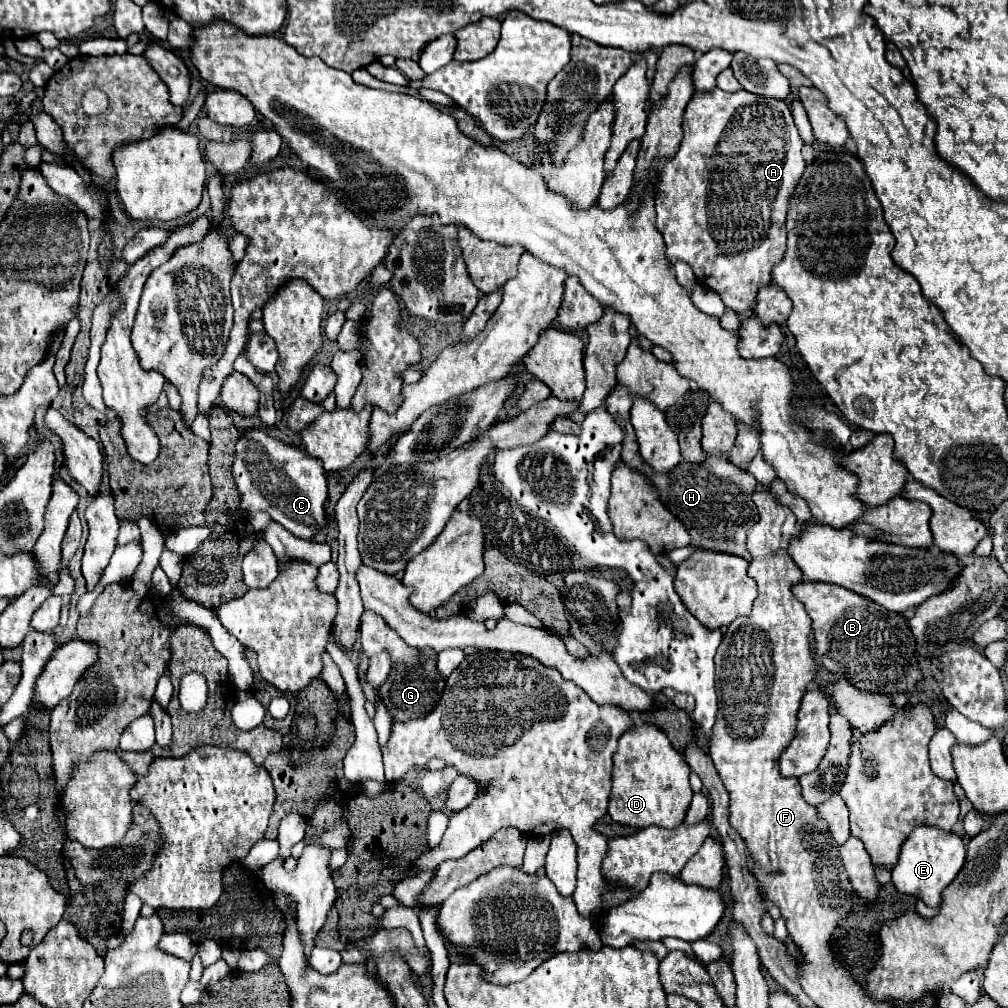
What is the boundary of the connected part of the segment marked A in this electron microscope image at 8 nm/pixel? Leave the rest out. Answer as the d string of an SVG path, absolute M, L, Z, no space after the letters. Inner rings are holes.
M714 87L708 93L694 93L690 103L686 105L682 129L684 129L684 137L682 137L680 149L670 161L666 161L664 171L660 175L660 183L658 183L658 191L656 191L656 229L664 237L666 257L668 257L670 263L686 261L694 269L698 283L716 291L722 297L722 301L728 309L742 313L756 301L758 285L772 281L772 269L784 257L784 249L786 249L786 229L784 229L784 225L786 225L786 215L788 215L788 201L794 195L794 189L796 189L796 185L798 185L798 181L804 173L804 159L802 159L804 141L798 135L798 129L794 125L794 117L792 117L788 103L778 101L778 99L760 97L760 95L748 93L744 89L734 91L734 93L726 93L718 87Z

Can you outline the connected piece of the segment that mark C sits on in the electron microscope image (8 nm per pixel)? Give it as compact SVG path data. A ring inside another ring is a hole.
M248 431L236 443L236 459L232 465L238 491L242 493L240 513L266 511L282 523L292 535L314 541L316 533L328 527L324 503L328 499L326 471L318 459L308 457L302 449L288 447L282 441L268 437L266 431Z

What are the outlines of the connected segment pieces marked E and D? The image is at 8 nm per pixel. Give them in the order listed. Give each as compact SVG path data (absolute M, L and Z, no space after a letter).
M920 825L912 831L912 835L902 845L898 865L892 871L892 883L900 893L912 895L924 901L928 907L938 909L942 903L942 891L948 887L948 883L954 881L954 877L962 869L964 857L966 857L966 845L962 837L954 833L946 833L936 827Z
M644 723L628 729L620 737L612 761L612 795L608 813L614 823L636 829L648 825L674 829L684 823L692 801L692 789L688 783L690 767L656 725Z

